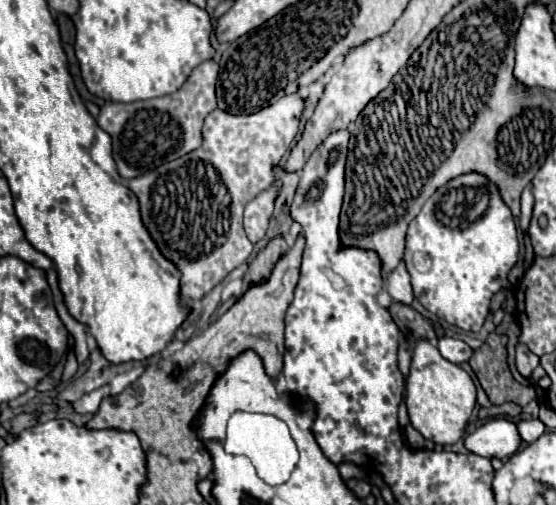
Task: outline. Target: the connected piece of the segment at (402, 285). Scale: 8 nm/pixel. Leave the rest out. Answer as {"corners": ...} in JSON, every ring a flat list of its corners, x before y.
{"corners":[[403,260,399,262,399,266,391,274,387,274,385,286,387,286,387,292,393,300,403,302,403,304,411,304,413,292,411,292,411,284,409,284,409,272,407,272]]}

